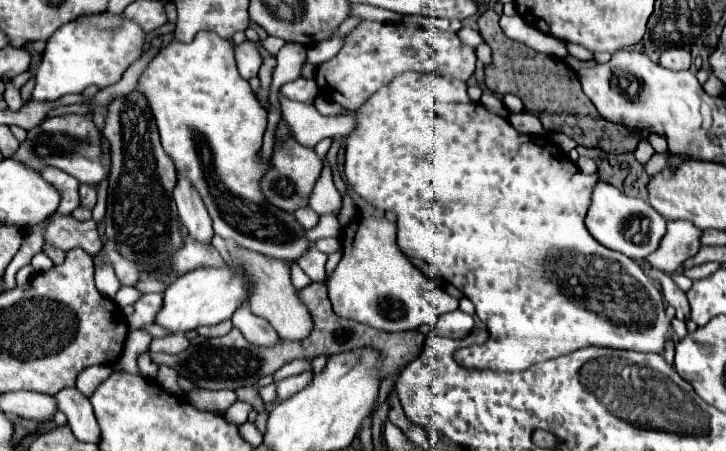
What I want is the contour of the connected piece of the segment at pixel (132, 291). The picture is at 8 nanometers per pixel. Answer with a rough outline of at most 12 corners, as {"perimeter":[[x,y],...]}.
{"perimeter":[[121,287],[115,295],[119,307],[135,303],[141,293],[135,287]]}

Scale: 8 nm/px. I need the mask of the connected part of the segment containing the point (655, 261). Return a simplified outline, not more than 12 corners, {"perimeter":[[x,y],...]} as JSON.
{"perimeter":[[669,221],[653,269],[673,273],[699,251],[691,221]]}

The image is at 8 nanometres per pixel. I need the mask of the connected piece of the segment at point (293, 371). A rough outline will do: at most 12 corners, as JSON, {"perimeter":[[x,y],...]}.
{"perimeter":[[293,361],[273,375],[275,383],[311,369],[307,361]]}

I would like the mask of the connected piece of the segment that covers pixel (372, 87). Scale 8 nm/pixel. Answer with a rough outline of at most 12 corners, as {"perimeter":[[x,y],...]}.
{"perimeter":[[361,21],[315,73],[359,109],[407,71],[467,81],[475,49],[451,31]]}

